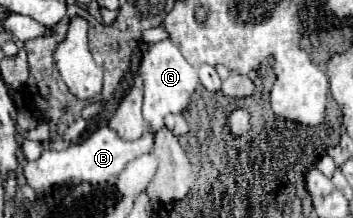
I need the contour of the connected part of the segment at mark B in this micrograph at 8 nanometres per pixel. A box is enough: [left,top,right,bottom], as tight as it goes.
[24,126,154,194]

